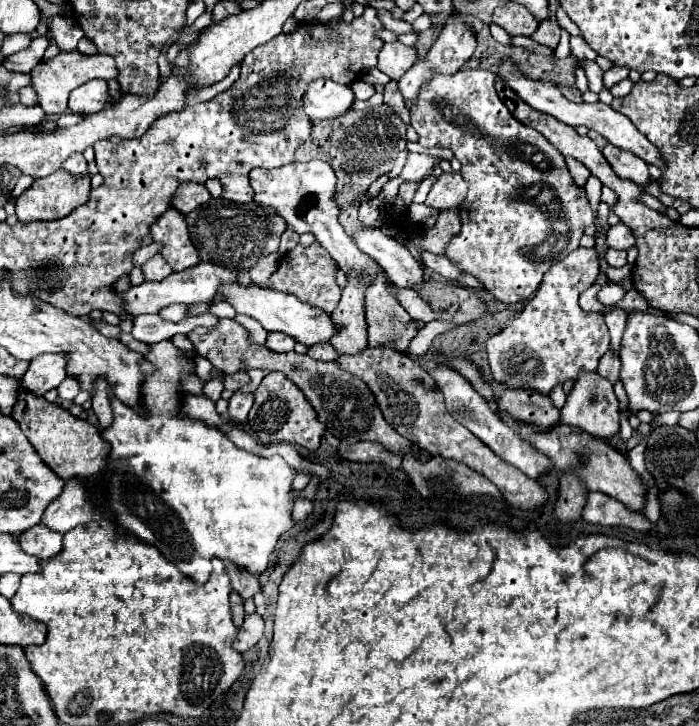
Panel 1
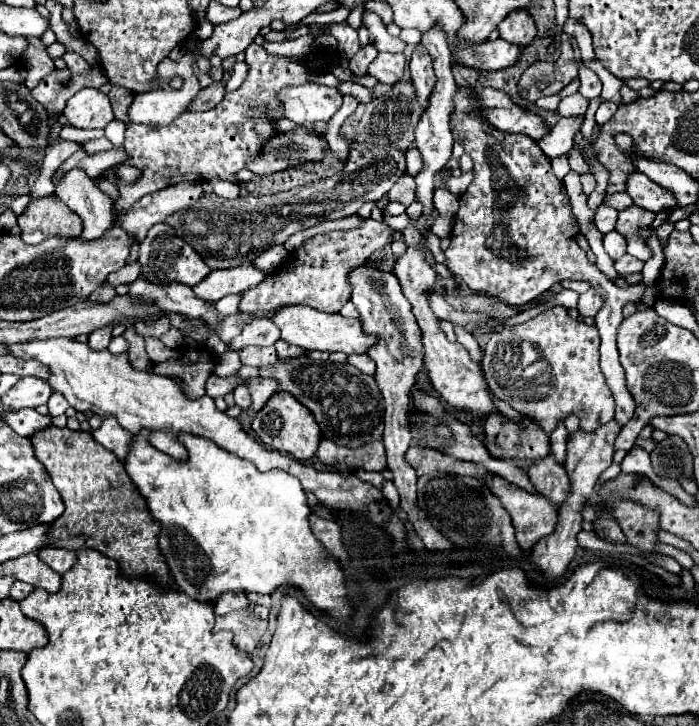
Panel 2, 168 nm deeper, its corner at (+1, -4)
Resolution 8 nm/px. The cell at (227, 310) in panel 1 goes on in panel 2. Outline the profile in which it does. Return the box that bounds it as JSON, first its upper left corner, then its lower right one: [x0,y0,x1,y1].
[230,319,281,351]

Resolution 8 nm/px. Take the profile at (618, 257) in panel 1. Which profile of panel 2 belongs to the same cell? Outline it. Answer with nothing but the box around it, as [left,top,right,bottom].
[615,255,645,275]

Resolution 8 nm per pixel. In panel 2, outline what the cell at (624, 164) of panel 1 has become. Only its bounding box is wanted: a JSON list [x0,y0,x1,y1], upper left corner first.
[627,173,677,213]

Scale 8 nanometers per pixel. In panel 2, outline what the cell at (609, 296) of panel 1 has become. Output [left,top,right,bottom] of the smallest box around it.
[577,289,603,317]

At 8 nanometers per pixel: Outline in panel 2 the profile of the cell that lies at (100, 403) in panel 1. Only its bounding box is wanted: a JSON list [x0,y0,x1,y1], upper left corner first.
[91,417,133,461]

